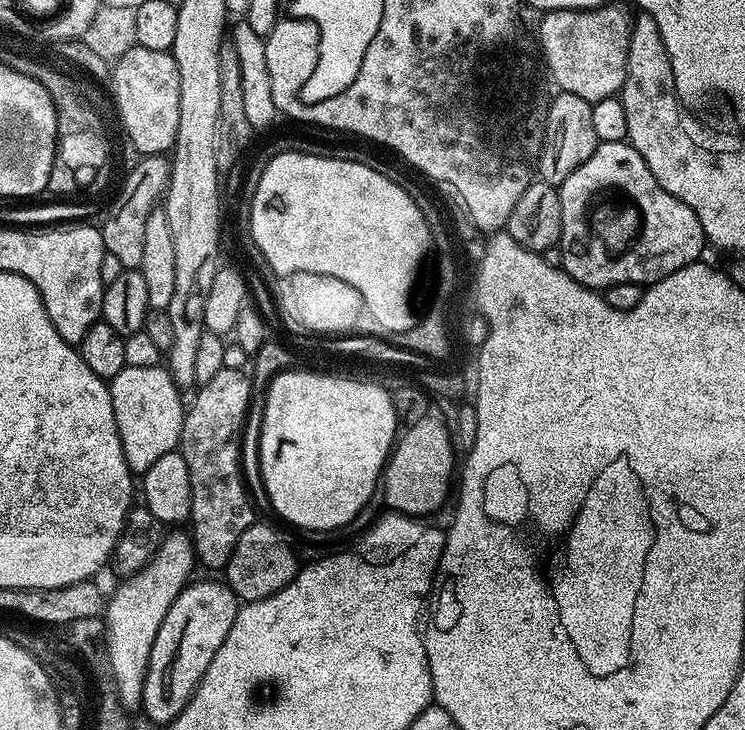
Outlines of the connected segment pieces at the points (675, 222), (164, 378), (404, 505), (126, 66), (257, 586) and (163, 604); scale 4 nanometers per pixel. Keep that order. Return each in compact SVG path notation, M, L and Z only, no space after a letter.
M625 141L601 142L559 190L563 269L590 289L603 290L618 282L654 284L674 270L697 263L700 251L706 248L698 214L686 202L678 202L674 194L666 194L642 154Z
M126 366L119 374L112 377L108 384L110 398L114 406L114 422L118 426L118 438L126 454L128 469L134 474L142 474L162 458L180 447L182 422L186 411L186 400L180 397L181 389L172 381L172 373L164 366Z
M429 414L426 418L420 419L415 426L403 429L392 445L392 451L382 473L382 492L384 488L384 500L392 507L389 509L393 513L413 518L424 518L427 517L427 512L438 511L443 506L444 499L448 496L448 487L451 484L453 487L452 467L455 466L456 460L458 464L458 456L452 450L450 434L444 425L443 415Z
M133 46L121 54L111 65L112 96L116 99L116 112L128 131L128 140L137 148L140 156L159 156L167 153L176 142L178 130L178 110L180 109L180 87L178 86L178 66L171 52L146 50Z
M253 522L244 531L242 538L238 538L234 554L230 554L230 562L222 570L222 576L236 595L236 599L247 602L278 594L278 590L282 590L296 579L297 571L298 563L296 564L296 556L292 553L291 546L268 525L268 522Z
M172 530L164 537L160 543L160 549L156 552L156 557L148 565L134 576L127 577L117 587L112 596L106 600L106 643L108 642L108 664L112 667L112 676L116 679L116 690L120 701L128 710L139 709L144 699L144 679L146 670L150 662L150 650L154 646L154 638L158 634L158 626L162 626L162 618L166 618L166 610L178 598L180 591L189 583L188 575L192 572L192 567L197 567L198 561L196 551L192 549L192 541L187 531Z

